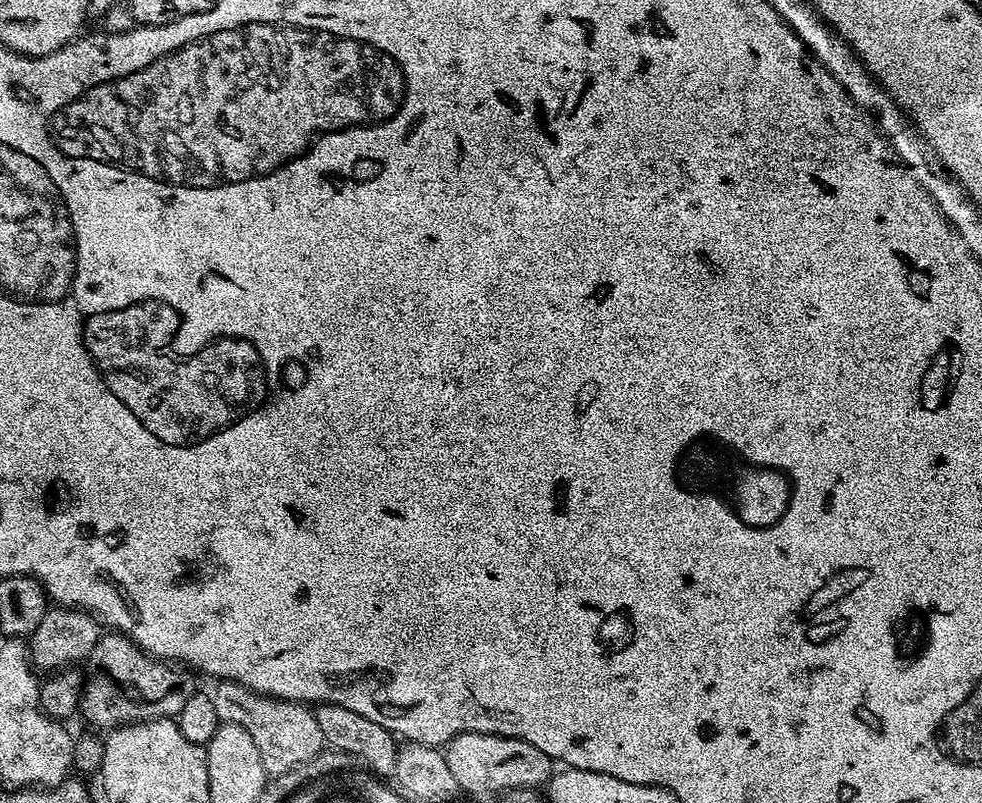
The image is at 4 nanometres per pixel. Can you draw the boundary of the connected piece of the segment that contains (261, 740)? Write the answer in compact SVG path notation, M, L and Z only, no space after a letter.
M220 682L215 685L216 692L211 693L214 710L218 710L221 724L237 724L254 738L254 746L258 746L258 754L262 754L262 766L270 778L295 773L304 764L310 763L319 756L325 747L322 730L318 730L316 713L311 707L295 700L279 700L273 696L264 696L261 692L251 692L246 686L231 682Z

